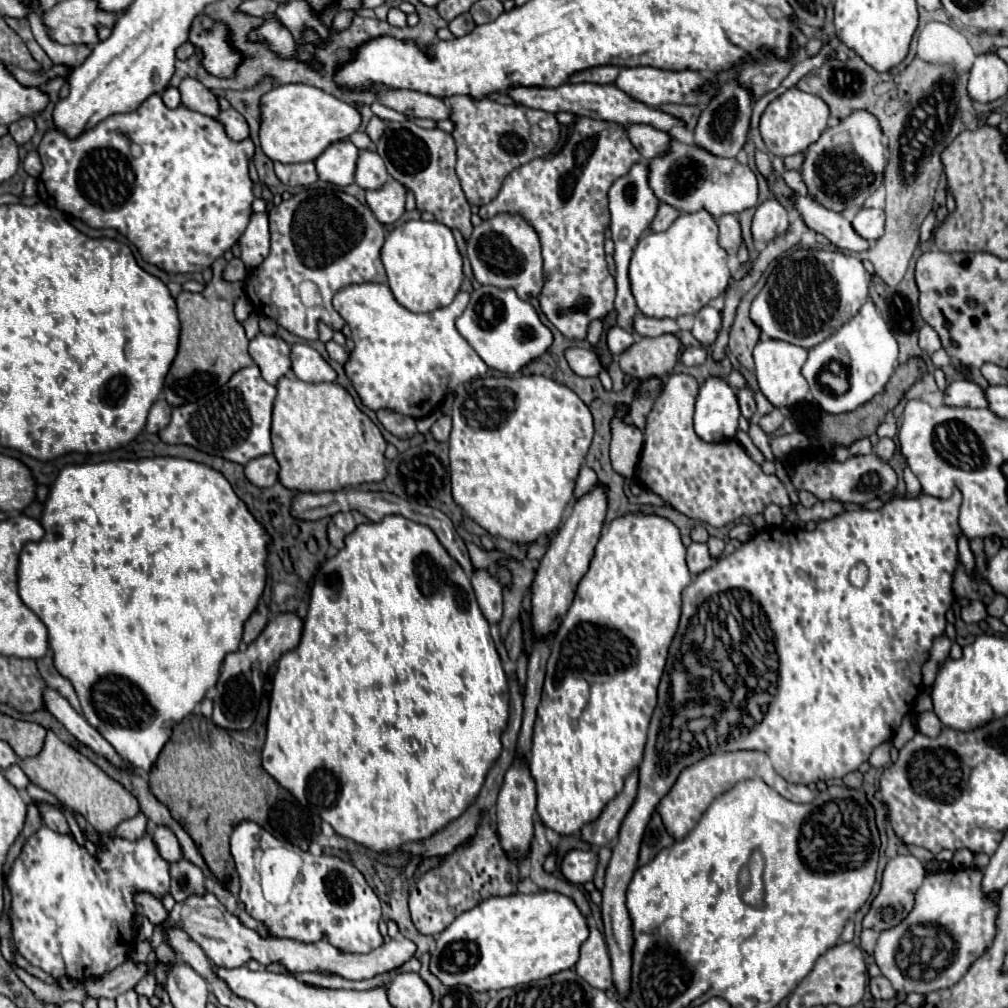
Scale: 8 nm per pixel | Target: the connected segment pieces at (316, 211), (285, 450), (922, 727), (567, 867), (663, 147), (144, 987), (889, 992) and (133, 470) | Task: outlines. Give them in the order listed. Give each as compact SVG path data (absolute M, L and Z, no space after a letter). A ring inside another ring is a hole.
M305 188L279 206L273 206L269 210L269 224L271 252L265 262L251 272L245 294L259 314L275 320L303 340L319 338L319 322L333 330L343 330L345 322L341 316L335 316L331 308L331 298L337 290L361 282L387 282L381 262L381 246L385 240L383 226L367 206L343 190ZM303 282L319 286L321 300L317 304L303 304L299 294Z
M283 376L277 384L277 398L275 398L275 406L273 406L273 424L271 424L271 440L273 440L273 454L281 466L279 470L279 482L291 490L299 490L299 492L339 492L343 488L349 488L349 486L359 486L359 484L365 484L365 482L381 482L385 476L387 476L387 458L385 458L385 450L387 450L387 442L381 434L381 430L375 426L375 422L363 414L357 406L355 406L355 400L353 396L337 382L331 382L331 384L309 384L309 382L303 382L295 376Z
M923 712L919 714L919 720L917 720L917 730L929 738L937 738L937 734L941 734L943 730L943 724L941 720L937 718L937 714L933 712Z
M569 850L561 860L561 874L571 884L585 884L587 880L593 880L595 866L597 866L595 850L589 852Z
M633 124L627 128L631 144L639 150L639 154L649 160L649 158L661 158L661 154L669 152L669 142L671 136L667 132L655 130L653 126L647 124Z
M149 974L149 976L145 976L145 978L135 986L135 992L137 992L137 994L145 994L147 998L151 998L151 996L155 994L155 986L157 986L157 980L155 980L153 974Z
M885 976L871 978L871 980L869 980L869 990L871 990L871 994L873 994L873 998L875 998L875 1000L879 1000L879 998L889 1000L889 998L893 998L893 996L895 996L895 990L893 990L891 982L889 982Z
M173 456L65 466L59 472L45 502L41 524L45 528L45 536L39 542L27 542L19 556L19 596L23 604L29 606L47 626L49 646L55 652L55 666L73 684L87 722L99 730L99 734L117 750L117 754L121 754L129 766L149 774L175 724L189 716L193 708L205 698L207 690L213 688L219 678L223 658L237 650L243 624L255 610L267 582L265 564L269 534L261 530L261 522L249 514L249 508L245 502L241 502L241 498L237 498L233 486L223 474L217 474L217 470L201 462Z

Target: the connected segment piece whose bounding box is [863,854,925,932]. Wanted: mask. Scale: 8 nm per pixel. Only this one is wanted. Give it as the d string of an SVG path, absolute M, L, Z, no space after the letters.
M907 854L907 856L891 858L887 862L887 866L885 866L885 872L883 872L881 892L871 902L871 910L863 918L863 928L873 928L877 932L883 932L883 930L889 930L889 928L901 924L907 918L909 910L913 910L915 892L919 890L923 880L925 880L925 868L923 868L923 864L915 856Z

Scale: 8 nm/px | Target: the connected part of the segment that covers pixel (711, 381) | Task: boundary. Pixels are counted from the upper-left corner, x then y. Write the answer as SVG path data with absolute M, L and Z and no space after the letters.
M711 376L699 388L695 402L695 432L705 442L733 440L737 434L737 420L741 412L737 406L737 392L723 376Z

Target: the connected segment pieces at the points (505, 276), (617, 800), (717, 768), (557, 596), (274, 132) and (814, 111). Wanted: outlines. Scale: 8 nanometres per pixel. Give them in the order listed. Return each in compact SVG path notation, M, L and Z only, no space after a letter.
M501 212L475 226L467 242L467 256L479 284L513 288L521 300L537 298L541 294L545 284L541 240L537 238L537 230L533 230L533 226L529 226L519 214Z
M635 768L629 778L625 780L625 788L621 794L617 794L601 812L601 816L587 824L581 834L583 838L593 844L593 846L607 846L609 842L613 842L619 834L619 828L623 824L623 818L627 816L627 812L631 810L635 796L637 796L637 788L639 788L639 768Z
M737 750L737 752L717 752L717 754L709 754L705 756L701 762L695 762L693 766L687 766L677 782L673 784L673 788L669 790L669 794L665 794L665 798L661 798L657 812L663 818L665 828L669 830L669 834L673 834L675 840L681 840L703 816L703 812L709 808L709 804L731 790L731 786L727 784L737 784L741 780L747 778L761 778L765 780L773 790L777 790L783 798L791 800L791 802L811 802L813 800L813 792L807 786L797 786L797 784L789 784L785 782L785 778L781 778L775 770L773 764L769 762L769 756L765 752L759 750Z
M597 484L591 488L591 492L583 494L575 500L571 516L563 522L559 532L551 538L545 556L539 562L535 580L531 584L531 624L533 634L545 634L549 626L553 626L553 618L561 618L567 614L573 594L577 592L577 586L581 578L585 576L585 570L589 570L589 562L593 560L595 544L601 538L601 530L605 526L607 516L607 504L605 502L605 490L597 490Z
M285 84L271 88L267 94L261 96L259 114L261 150L267 158L281 164L311 162L329 144L349 138L361 124L361 116L353 106L307 84Z
M789 88L779 98L769 102L765 112L761 114L759 130L761 138L767 144L769 152L779 158L787 158L799 152L805 152L817 138L825 132L829 120L829 106L815 94L807 94L799 88Z

